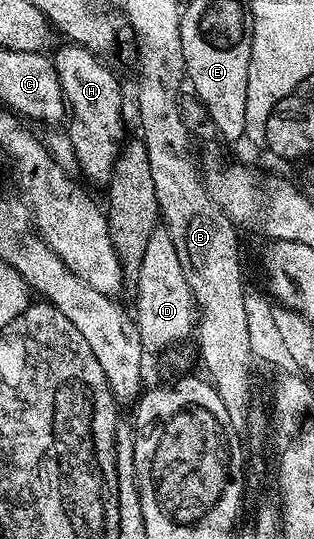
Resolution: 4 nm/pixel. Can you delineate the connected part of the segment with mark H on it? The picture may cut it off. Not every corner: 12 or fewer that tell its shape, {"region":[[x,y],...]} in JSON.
{"region":[[74,43],[54,50],[78,168],[110,182],[125,144],[123,93]]}

